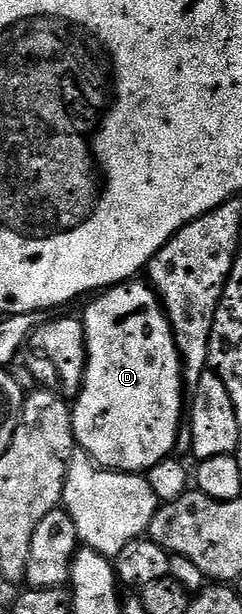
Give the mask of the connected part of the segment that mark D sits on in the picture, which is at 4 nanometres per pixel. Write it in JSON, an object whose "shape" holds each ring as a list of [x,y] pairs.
{"shape":[[[132,279],[124,281],[121,285],[112,285],[102,290],[98,295],[92,296],[88,301],[91,302],[88,303],[87,310],[81,313],[83,330],[87,340],[87,366],[83,372],[83,385],[79,389],[78,397],[74,398],[71,411],[75,444],[101,469],[115,469],[119,473],[137,473],[143,475],[150,471],[157,463],[168,460],[176,452],[175,441],[178,439],[181,422],[185,417],[183,368],[179,366],[179,352],[175,346],[171,324],[167,322],[167,315],[163,312],[162,305],[159,304],[159,297],[155,294],[155,290],[143,279]]]}

